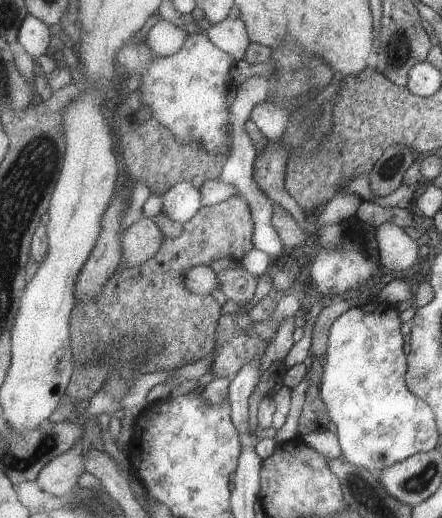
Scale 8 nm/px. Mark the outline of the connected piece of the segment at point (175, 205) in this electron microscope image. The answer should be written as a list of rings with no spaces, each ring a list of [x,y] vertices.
[[[183,181],[170,188],[163,195],[162,211],[175,222],[189,222],[203,207],[199,203],[199,189],[189,181]]]

